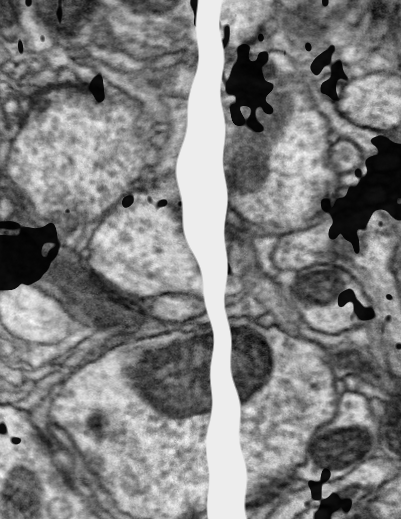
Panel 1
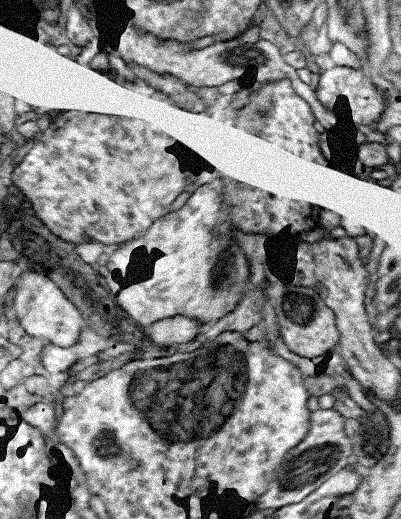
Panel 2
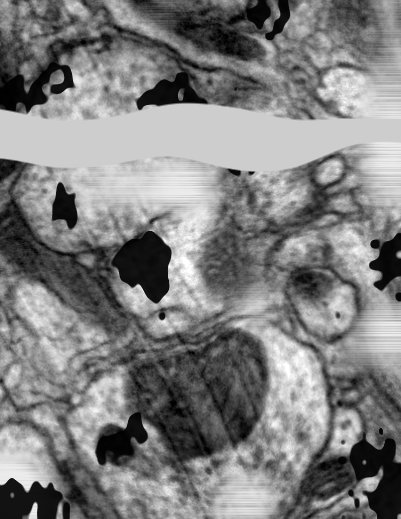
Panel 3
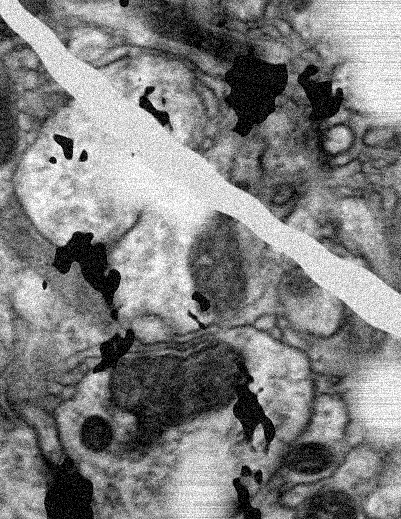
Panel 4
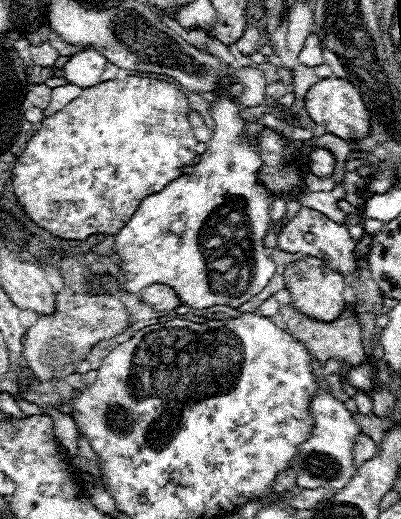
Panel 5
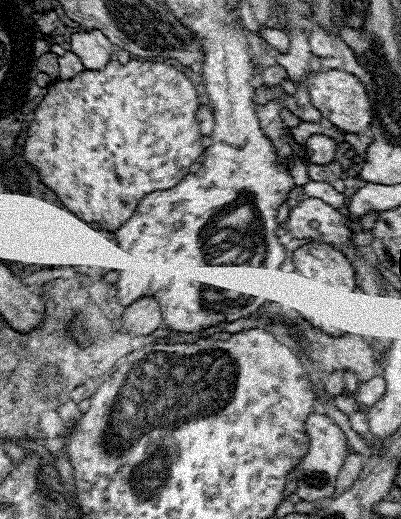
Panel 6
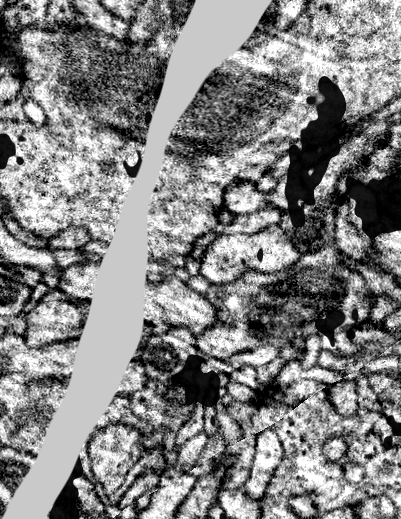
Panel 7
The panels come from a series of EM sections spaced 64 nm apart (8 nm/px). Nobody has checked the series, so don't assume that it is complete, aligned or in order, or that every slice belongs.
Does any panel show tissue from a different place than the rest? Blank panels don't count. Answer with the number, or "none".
7

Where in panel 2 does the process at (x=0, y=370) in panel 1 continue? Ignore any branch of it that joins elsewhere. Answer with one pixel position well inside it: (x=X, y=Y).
(x=37, y=386)

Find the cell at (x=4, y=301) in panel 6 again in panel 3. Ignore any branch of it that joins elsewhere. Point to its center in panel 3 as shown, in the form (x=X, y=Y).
(x=35, y=304)

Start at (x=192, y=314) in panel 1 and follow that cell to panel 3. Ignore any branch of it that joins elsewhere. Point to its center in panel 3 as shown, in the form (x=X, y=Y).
(x=167, y=324)

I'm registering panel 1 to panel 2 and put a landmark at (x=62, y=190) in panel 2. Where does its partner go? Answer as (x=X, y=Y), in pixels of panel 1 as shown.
(x=48, y=179)

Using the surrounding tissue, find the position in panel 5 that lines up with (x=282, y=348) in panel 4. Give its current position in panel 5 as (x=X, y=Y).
(x=283, y=337)

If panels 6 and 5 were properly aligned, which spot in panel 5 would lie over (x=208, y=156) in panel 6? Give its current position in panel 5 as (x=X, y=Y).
(x=203, y=159)

